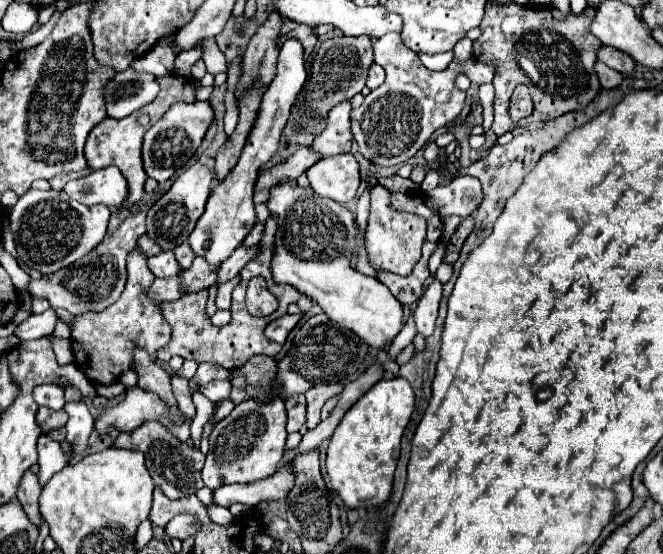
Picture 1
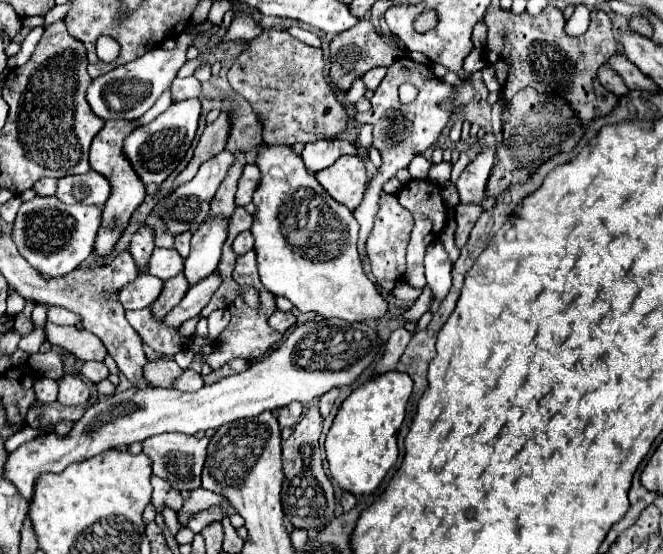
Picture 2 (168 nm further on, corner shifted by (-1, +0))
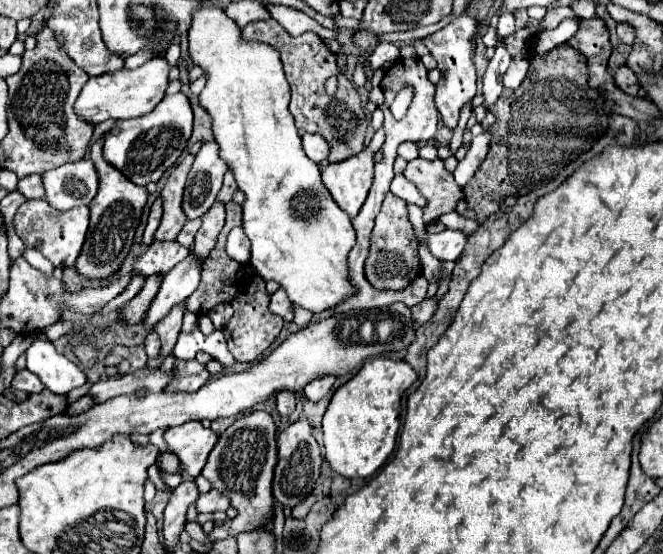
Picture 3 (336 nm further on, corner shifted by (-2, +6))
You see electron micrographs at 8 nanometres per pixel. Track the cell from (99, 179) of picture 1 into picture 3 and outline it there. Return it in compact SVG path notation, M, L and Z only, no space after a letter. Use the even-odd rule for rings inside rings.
M89 158L47 170L41 178L45 186L45 200L59 212L89 204L99 186L99 176Z

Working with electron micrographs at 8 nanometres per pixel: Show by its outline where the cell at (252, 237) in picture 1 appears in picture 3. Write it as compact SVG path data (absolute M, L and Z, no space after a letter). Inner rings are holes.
M233 228L227 236L227 254L237 260L239 264L247 264L249 256L251 256L251 242L245 236L243 228Z

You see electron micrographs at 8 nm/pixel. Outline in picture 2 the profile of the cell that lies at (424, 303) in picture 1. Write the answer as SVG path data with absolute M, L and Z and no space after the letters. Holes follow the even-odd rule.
M439 240L430 244L430 248L426 250L424 268L426 268L426 282L434 292L434 304L430 304L430 312L434 314L438 310L438 304L442 304L442 300L446 298L446 292L450 290L450 282L452 282L450 278L452 262L448 260L446 250Z

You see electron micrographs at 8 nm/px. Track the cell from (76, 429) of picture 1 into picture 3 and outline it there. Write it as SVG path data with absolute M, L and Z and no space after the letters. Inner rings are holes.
M35 340L27 350L27 370L31 370L45 388L55 394L67 394L73 388L79 388L87 382L85 374L77 364L67 360L63 354L55 350L49 340Z

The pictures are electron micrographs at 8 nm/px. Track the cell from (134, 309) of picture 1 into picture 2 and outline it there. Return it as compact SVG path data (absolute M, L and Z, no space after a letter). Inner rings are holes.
M142 226L142 228L132 236L132 242L130 242L130 254L132 254L134 262L136 262L138 274L148 274L148 272L146 272L146 264L150 262L152 250L154 250L152 230L146 228L146 226Z

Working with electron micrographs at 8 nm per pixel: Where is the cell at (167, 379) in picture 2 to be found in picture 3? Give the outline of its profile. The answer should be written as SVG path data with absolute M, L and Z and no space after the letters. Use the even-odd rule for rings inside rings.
M155 330L147 334L147 338L145 338L145 348L147 348L147 356L149 356L149 358L157 358L161 344L159 344L159 336L157 336Z

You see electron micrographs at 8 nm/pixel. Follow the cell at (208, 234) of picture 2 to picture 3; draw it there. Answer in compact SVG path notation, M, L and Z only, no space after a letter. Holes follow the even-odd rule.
M189 254L183 262L179 262L179 266L175 266L163 276L159 294L155 296L155 302L151 302L151 308L143 318L145 330L153 330L153 326L161 318L165 318L167 310L171 310L175 304L181 304L197 290L199 270L201 270L201 262L193 254Z

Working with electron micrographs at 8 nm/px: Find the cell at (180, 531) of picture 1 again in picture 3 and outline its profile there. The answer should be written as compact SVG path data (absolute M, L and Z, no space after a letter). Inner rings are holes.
M213 488L197 498L197 512L217 512L217 510L225 512L229 506L231 506L229 498L219 490L215 492Z

